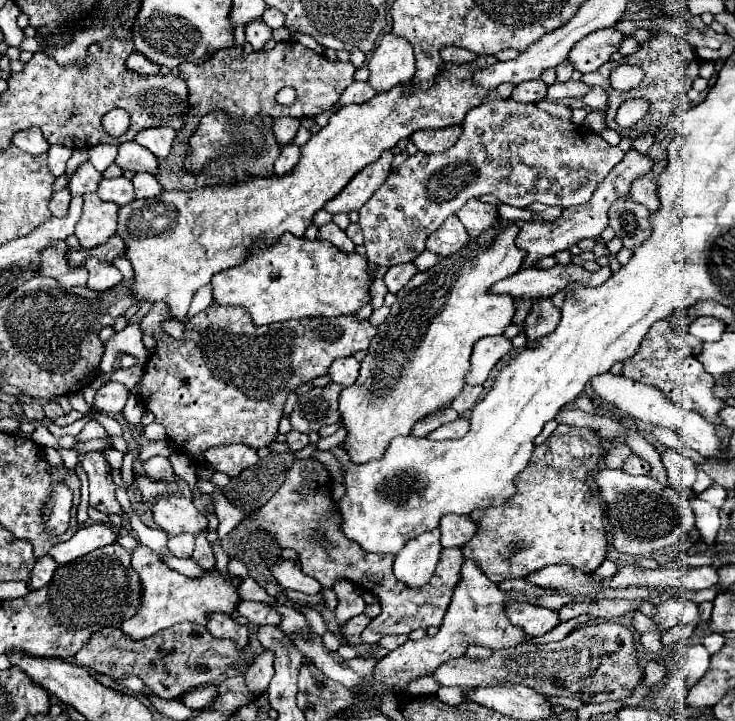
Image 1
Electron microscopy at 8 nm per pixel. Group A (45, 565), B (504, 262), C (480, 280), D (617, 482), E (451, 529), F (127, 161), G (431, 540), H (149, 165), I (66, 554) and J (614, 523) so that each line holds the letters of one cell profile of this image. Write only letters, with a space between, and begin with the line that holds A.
A
B C
D J
E
F H
G
I

